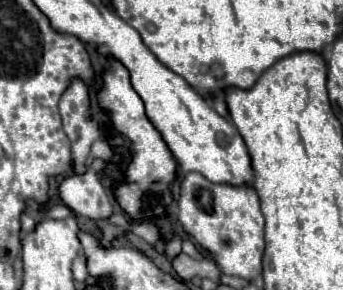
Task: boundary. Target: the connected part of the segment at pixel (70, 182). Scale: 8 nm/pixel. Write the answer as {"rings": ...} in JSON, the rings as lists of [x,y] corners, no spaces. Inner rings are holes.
{"rings":[[[93,169],[65,177],[59,185],[59,195],[77,215],[89,219],[105,219],[111,215],[111,199]]]}

